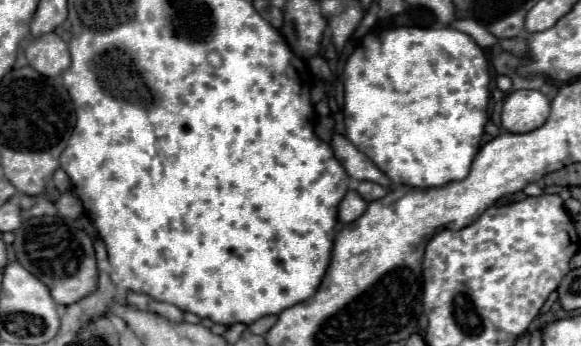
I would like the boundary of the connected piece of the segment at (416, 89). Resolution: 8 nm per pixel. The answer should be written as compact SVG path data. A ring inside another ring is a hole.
M449 26L395 27L369 33L347 59L342 80L345 83L345 135L389 175L393 185L427 189L461 181L469 175L487 123L489 67L483 49L467 33ZM403 89L407 89L409 97L403 97Z

